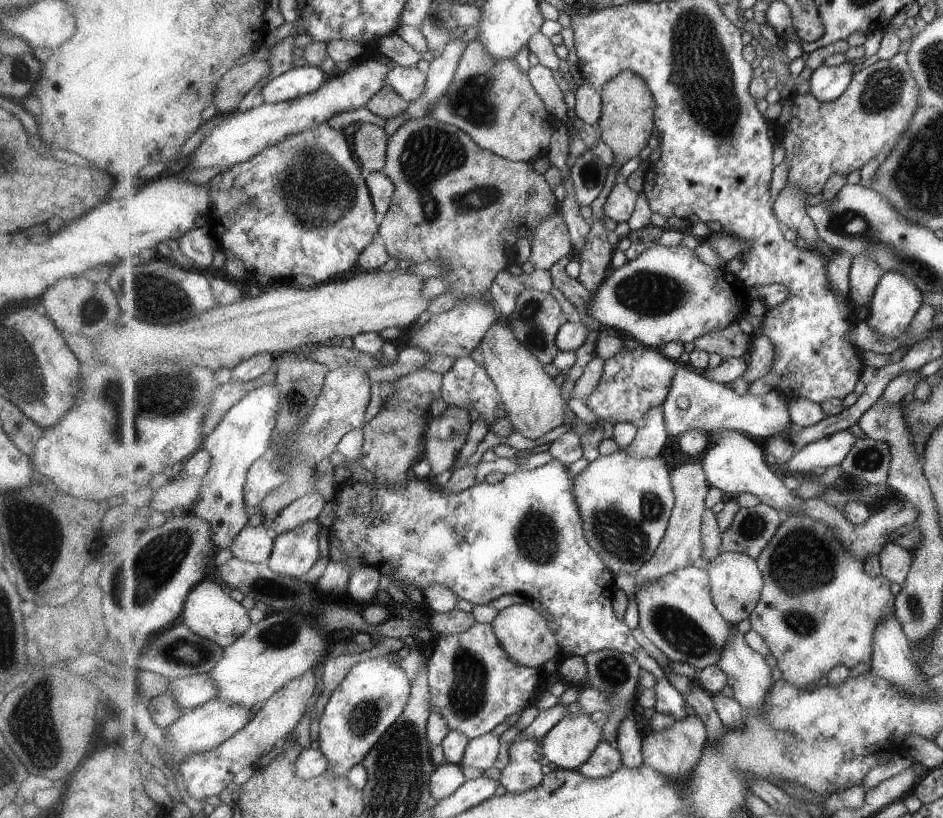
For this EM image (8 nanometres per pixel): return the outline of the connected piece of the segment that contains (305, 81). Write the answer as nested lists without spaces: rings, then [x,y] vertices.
[[[297,66],[278,77],[270,78],[261,93],[267,103],[289,102],[319,91],[328,77],[320,66]]]

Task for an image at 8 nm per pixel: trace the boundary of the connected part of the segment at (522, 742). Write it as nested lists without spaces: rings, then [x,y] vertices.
[[[521,732],[510,743],[509,763],[501,771],[499,779],[507,792],[524,793],[537,788],[544,781],[544,760],[537,755],[539,746],[542,746],[542,740]]]

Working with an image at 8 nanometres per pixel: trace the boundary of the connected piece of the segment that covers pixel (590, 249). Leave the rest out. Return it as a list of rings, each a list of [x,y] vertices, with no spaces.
[[[601,222],[592,223],[592,229],[589,238],[580,254],[580,274],[577,280],[583,283],[592,293],[597,292],[600,286],[611,274],[611,256],[614,249],[609,244],[609,231],[605,224]]]

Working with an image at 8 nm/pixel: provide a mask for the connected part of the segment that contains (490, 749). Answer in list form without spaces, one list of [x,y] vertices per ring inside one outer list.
[[[484,734],[471,739],[467,745],[461,765],[479,770],[489,770],[499,756],[502,740],[493,734]]]

